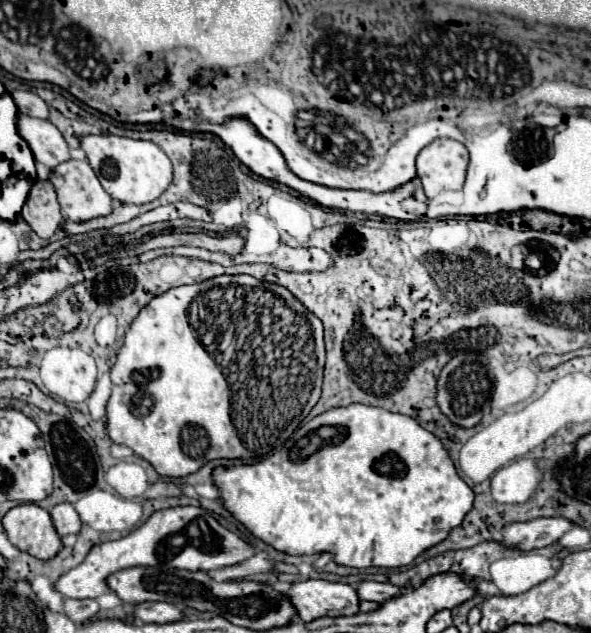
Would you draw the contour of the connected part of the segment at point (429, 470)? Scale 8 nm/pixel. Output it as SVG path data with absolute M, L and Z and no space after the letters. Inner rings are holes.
M348 405L348 407L338 407L338 409L330 409L318 417L314 417L312 421L304 423L302 427L296 429L294 437L290 439L290 445L282 449L282 453L274 453L270 457L266 457L266 461L254 463L254 465L236 465L232 469L218 469L214 473L214 483L218 485L220 493L222 493L222 501L226 505L226 509L240 521L244 523L254 537L262 539L264 543L272 545L278 551L284 551L288 555L314 555L314 553L322 553L328 551L334 555L334 561L340 565L348 565L348 567L386 567L386 569L396 569L396 567L406 567L410 565L422 551L442 543L458 525L462 525L464 517L472 511L474 507L474 491L460 479L460 475L456 473L454 463L450 461L446 449L442 447L440 439L434 437L430 431L426 431L424 427L420 427L412 417L406 415L398 415L398 413L390 413L386 409L380 407L370 407L370 405ZM306 439L322 439L322 447L318 451L314 451L308 459L302 457L302 461L290 461L290 449L306 449ZM386 453L398 453L398 457L402 457L402 461L406 467L406 477L382 477L382 473L378 473L374 469L376 461L380 457L384 457Z

